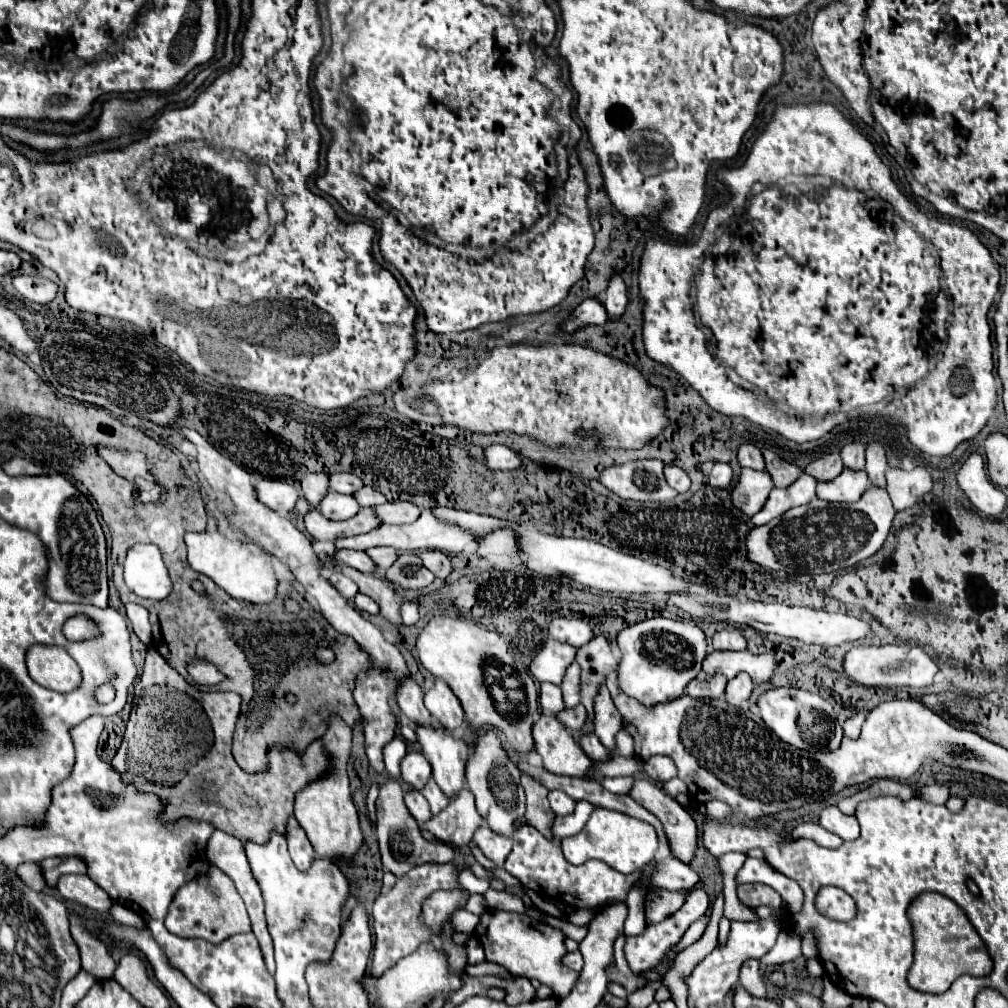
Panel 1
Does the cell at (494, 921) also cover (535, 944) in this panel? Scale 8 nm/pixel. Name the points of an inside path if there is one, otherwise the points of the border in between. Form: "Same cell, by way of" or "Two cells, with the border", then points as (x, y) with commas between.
Same cell, by way of (511, 937)

